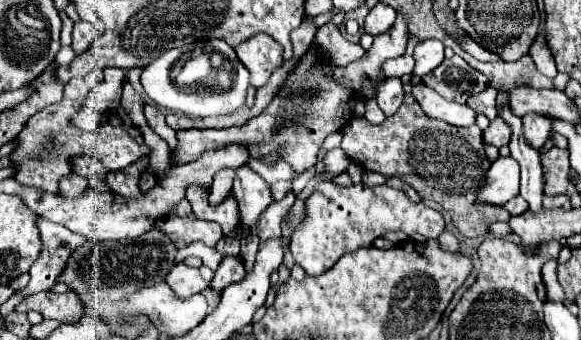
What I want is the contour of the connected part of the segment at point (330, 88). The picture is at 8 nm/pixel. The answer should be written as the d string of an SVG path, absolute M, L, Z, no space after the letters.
M315 46L303 56L301 64L295 68L295 72L287 78L281 92L275 96L275 100L255 118L247 120L241 128L213 128L213 130L185 130L177 132L177 150L171 156L173 164L183 164L189 160L195 160L201 156L201 152L209 148L221 148L227 144L243 142L249 146L251 158L263 158L271 152L279 152L281 160L289 162L295 168L295 176L303 174L317 162L317 152L323 144L323 140L343 126L349 124L351 110L349 110L349 98L353 96L351 90L341 88L329 74L333 72L331 66L321 66L317 62Z

